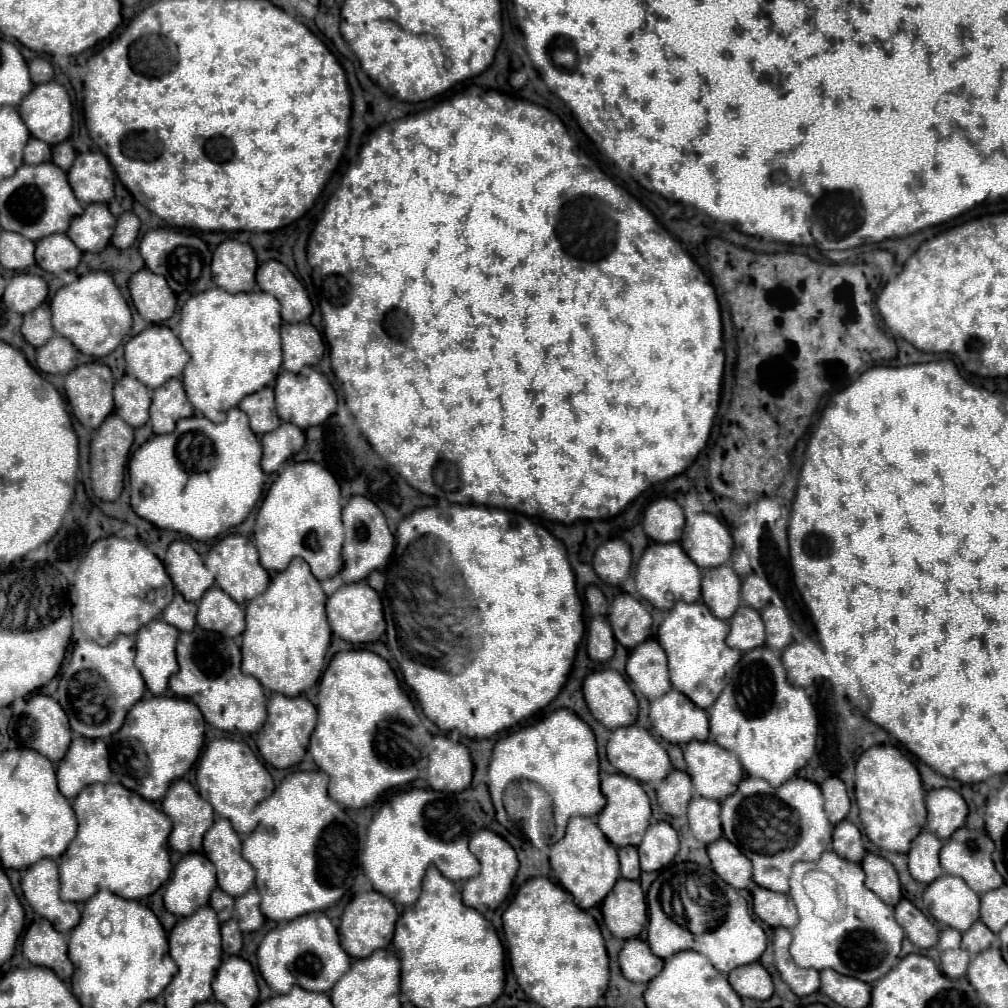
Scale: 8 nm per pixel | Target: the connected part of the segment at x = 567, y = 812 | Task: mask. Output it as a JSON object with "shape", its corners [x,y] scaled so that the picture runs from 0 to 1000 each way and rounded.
{"shape":[[[562,702],[549,705],[544,712],[529,720],[521,720],[503,728],[492,736],[484,760],[486,786],[496,788],[510,774],[524,774],[534,778],[546,792],[542,813],[562,817],[565,810],[593,808],[601,792],[595,786],[595,762],[589,726],[583,718]]]}

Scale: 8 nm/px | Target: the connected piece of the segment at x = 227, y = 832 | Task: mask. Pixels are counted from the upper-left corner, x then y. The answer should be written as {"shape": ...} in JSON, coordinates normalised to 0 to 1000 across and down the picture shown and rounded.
{"shape":[[[214,812],[200,835],[202,847],[212,855],[216,879],[228,889],[240,889],[252,879],[254,865],[238,845],[238,829],[224,812]]]}

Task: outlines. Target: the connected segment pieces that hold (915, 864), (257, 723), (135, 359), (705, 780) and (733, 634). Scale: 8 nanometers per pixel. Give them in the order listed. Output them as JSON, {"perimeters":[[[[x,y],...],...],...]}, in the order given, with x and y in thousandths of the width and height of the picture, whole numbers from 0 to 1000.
{"perimeters":[[[[915,823],[907,831],[905,841],[901,843],[901,863],[907,873],[921,877],[935,867],[935,861],[931,855],[933,841],[935,841],[935,835],[931,833],[931,829],[927,829],[921,823]]],[[[194,623],[192,627],[181,627],[175,639],[179,665],[169,671],[167,683],[173,690],[181,690],[200,704],[206,718],[220,724],[238,724],[238,726],[254,726],[264,716],[264,688],[260,679],[252,671],[244,671],[238,667],[238,641],[230,633],[222,633],[216,627],[204,627]]],[[[153,321],[153,323],[147,323],[145,327],[141,327],[139,331],[135,331],[133,335],[129,335],[125,339],[123,355],[125,355],[125,361],[129,363],[129,367],[133,369],[133,373],[137,377],[141,377],[147,385],[157,385],[165,377],[181,371],[181,365],[188,357],[188,351],[181,345],[177,333],[167,323]]],[[[685,734],[679,744],[679,754],[687,770],[688,788],[698,792],[718,794],[738,770],[732,750],[708,736]]],[[[734,599],[732,607],[724,613],[724,629],[720,633],[720,639],[726,643],[732,643],[736,647],[742,647],[746,643],[758,641],[760,637],[760,623],[756,617],[756,611],[750,603],[742,599]]]]}

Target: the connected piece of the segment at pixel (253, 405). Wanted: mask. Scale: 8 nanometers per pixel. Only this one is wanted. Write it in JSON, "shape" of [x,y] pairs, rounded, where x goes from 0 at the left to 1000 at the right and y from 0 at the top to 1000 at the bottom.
{"shape":[[[268,383],[240,395],[236,405],[246,411],[248,425],[254,431],[268,429],[278,421],[278,415],[272,407],[272,387]]]}

